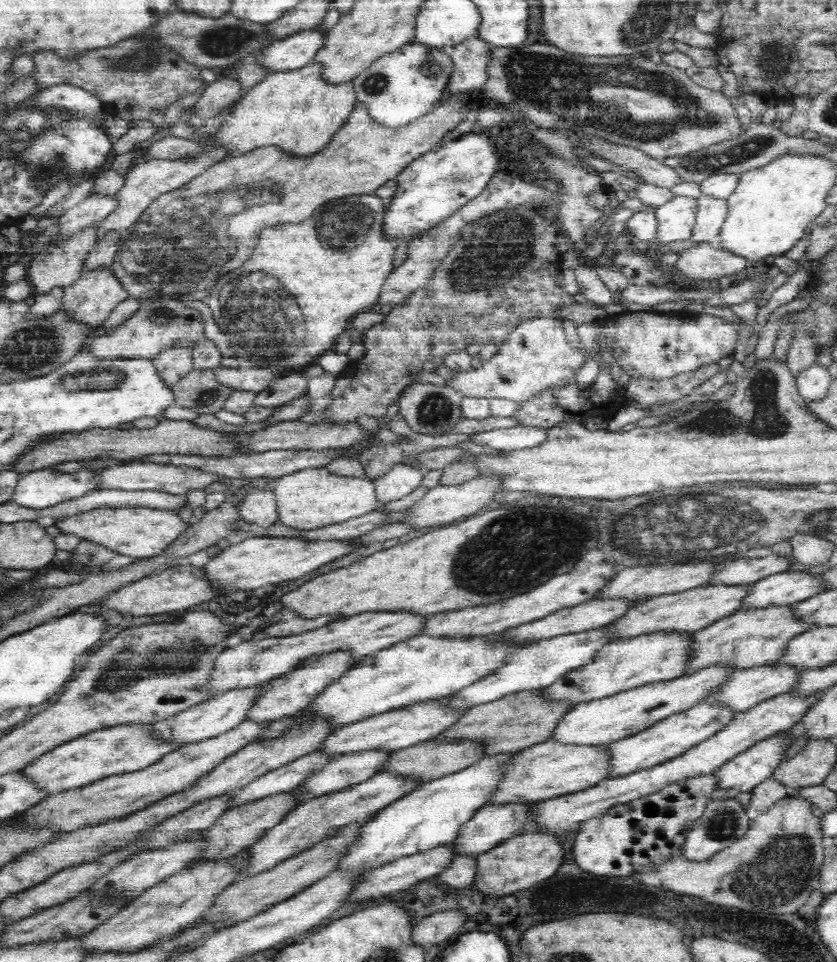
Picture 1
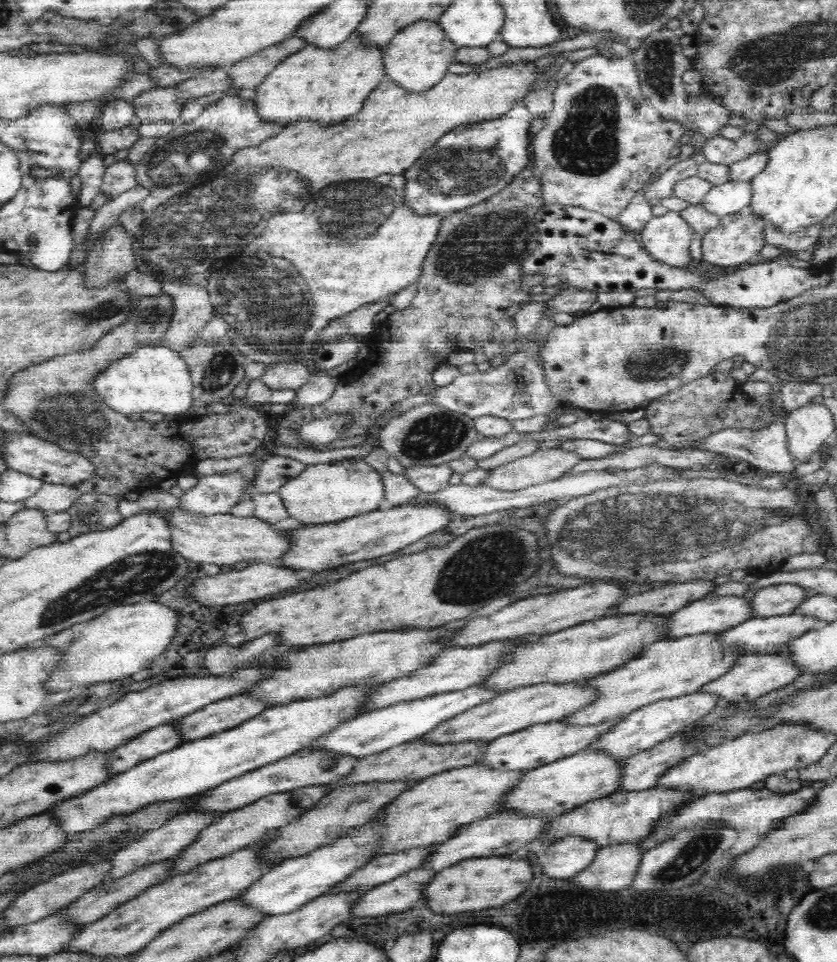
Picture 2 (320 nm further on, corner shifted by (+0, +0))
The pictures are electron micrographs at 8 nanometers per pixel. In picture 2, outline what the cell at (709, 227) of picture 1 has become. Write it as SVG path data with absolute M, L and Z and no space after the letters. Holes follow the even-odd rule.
M726 182L712 186L700 206L719 218L743 212L752 199L751 182Z

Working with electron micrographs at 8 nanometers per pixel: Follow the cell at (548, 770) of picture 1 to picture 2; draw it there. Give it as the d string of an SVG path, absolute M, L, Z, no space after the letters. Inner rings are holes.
M486 764L458 767L421 779L382 810L388 818L384 841L377 854L436 845L452 838L462 825L500 812L502 797L526 770L494 770Z

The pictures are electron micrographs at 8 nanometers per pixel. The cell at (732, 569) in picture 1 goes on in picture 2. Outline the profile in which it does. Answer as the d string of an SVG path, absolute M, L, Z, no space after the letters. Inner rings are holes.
M690 580L690 582L666 583L657 589L630 595L613 606L613 615L639 614L669 615L675 610L706 598L717 586L710 580Z

